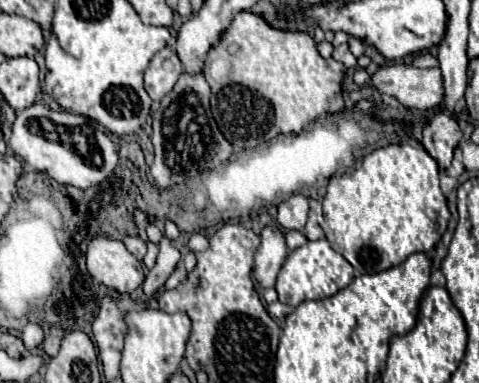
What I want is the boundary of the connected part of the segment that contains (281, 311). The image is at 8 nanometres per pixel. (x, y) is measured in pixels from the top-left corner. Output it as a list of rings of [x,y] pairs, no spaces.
[[[279,300],[267,306],[267,312],[272,318],[284,318],[292,311],[293,308],[281,303]]]

